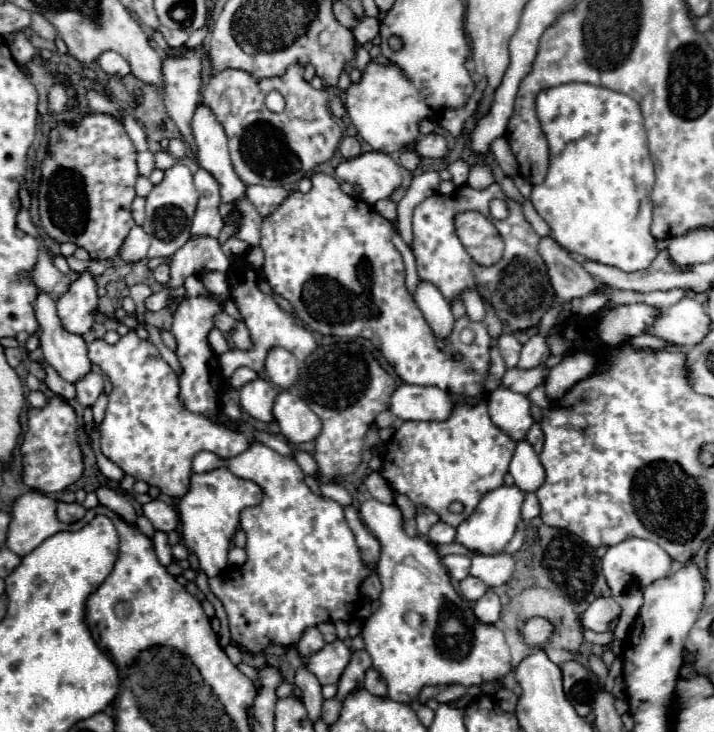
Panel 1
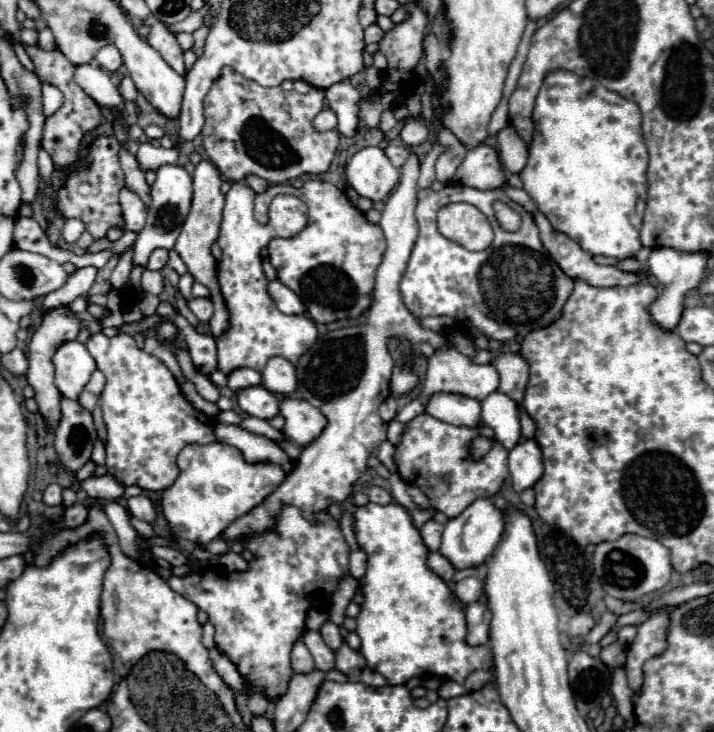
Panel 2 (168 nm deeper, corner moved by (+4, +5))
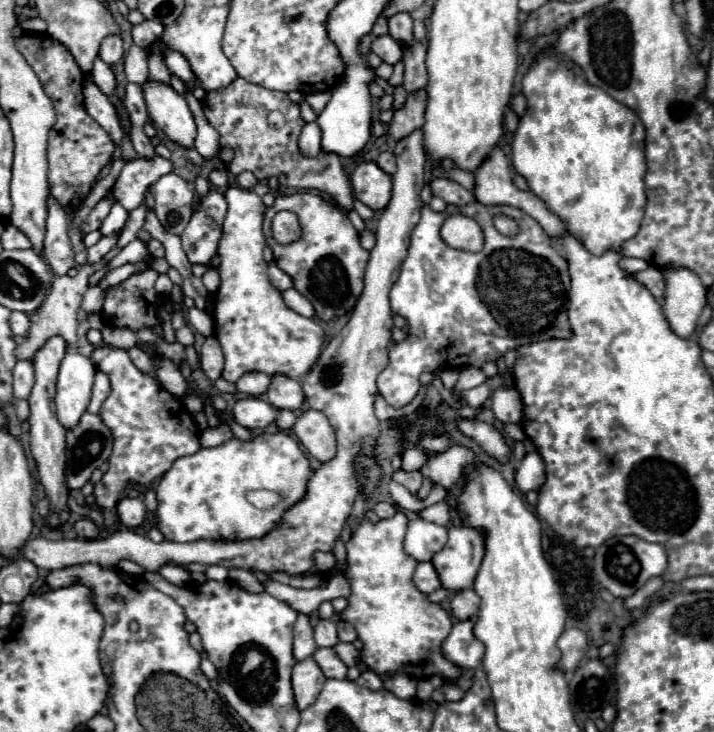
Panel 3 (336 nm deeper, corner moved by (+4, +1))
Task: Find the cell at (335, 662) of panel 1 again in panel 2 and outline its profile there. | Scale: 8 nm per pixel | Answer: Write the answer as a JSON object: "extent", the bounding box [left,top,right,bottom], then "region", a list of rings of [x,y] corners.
{"extent":[319,622,343,652],"region":[[[325,622],[325,624],[323,624],[323,628],[321,628],[319,632],[321,632],[321,636],[323,636],[325,644],[327,644],[333,652],[337,652],[337,648],[343,644],[343,636],[341,636],[339,626],[335,626],[333,622]]]}

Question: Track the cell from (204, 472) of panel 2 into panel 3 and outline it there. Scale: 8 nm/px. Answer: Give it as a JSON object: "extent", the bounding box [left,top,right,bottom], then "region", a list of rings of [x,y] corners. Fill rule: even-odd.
{"extent":[151,434,313,540],"region":[[[257,434],[251,440],[231,438],[215,448],[201,448],[193,456],[177,458],[157,484],[157,510],[151,526],[161,530],[165,540],[253,540],[267,536],[281,524],[283,514],[303,500],[313,470],[309,458],[289,434]],[[267,488],[279,492],[283,502],[273,510],[257,510],[245,498],[247,492]]]}

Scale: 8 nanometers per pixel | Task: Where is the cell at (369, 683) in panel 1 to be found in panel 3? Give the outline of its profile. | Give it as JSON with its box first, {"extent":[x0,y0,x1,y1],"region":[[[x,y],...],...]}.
{"extent":[355,670,383,690],"region":[[[365,670],[355,682],[357,682],[359,686],[363,686],[363,688],[369,688],[369,690],[381,690],[381,688],[383,688],[381,678],[379,678],[373,670]]]}

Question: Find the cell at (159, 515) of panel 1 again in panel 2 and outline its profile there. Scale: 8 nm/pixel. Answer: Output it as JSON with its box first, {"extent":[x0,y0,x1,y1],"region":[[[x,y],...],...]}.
{"extent":[127,496,155,522],"region":[[[137,496],[137,498],[129,498],[127,508],[131,506],[131,516],[145,520],[145,522],[155,522],[155,506],[147,496]]]}

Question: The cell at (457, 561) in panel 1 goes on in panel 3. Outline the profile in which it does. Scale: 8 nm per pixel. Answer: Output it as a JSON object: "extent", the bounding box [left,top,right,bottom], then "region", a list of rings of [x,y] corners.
{"extent":[413,562,441,594],"region":[[[421,562],[421,564],[417,564],[415,574],[413,574],[413,584],[415,584],[415,588],[417,588],[419,592],[425,592],[425,594],[441,588],[439,578],[437,578],[437,572],[435,572],[435,568],[433,568],[431,562]]]}

